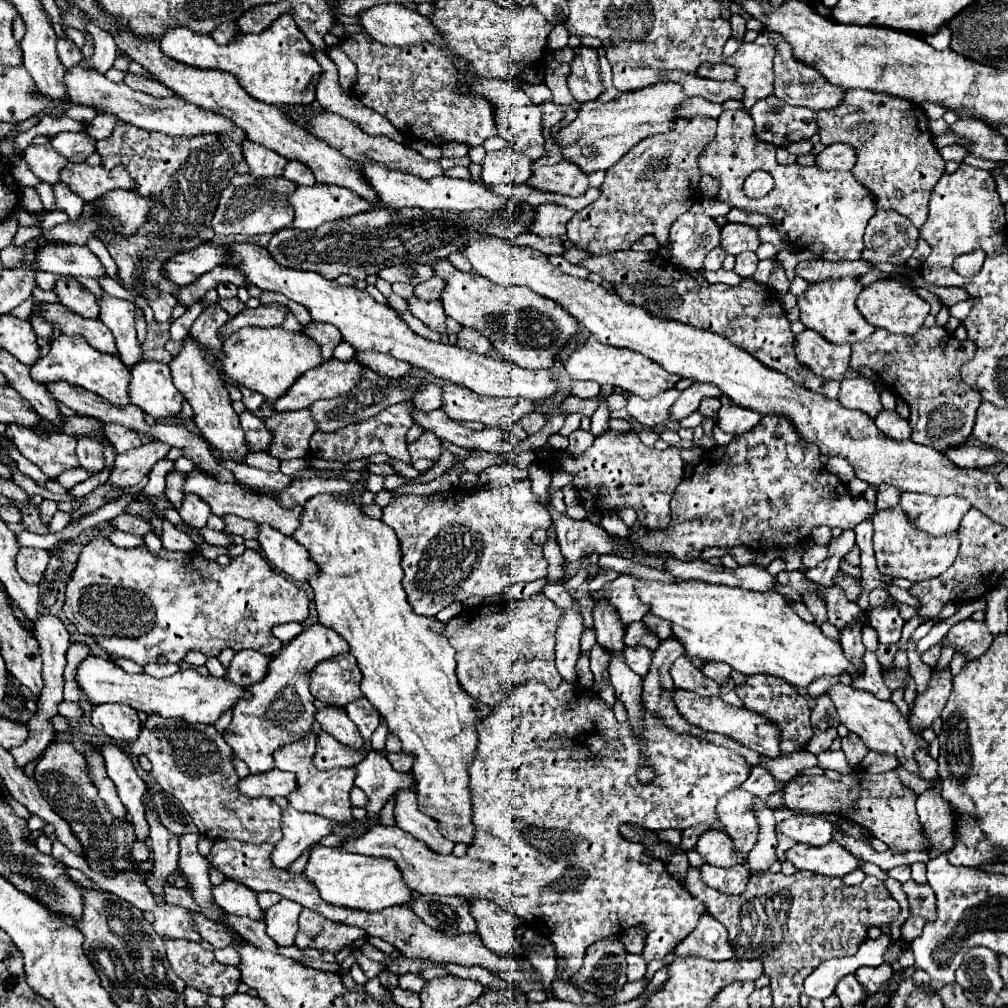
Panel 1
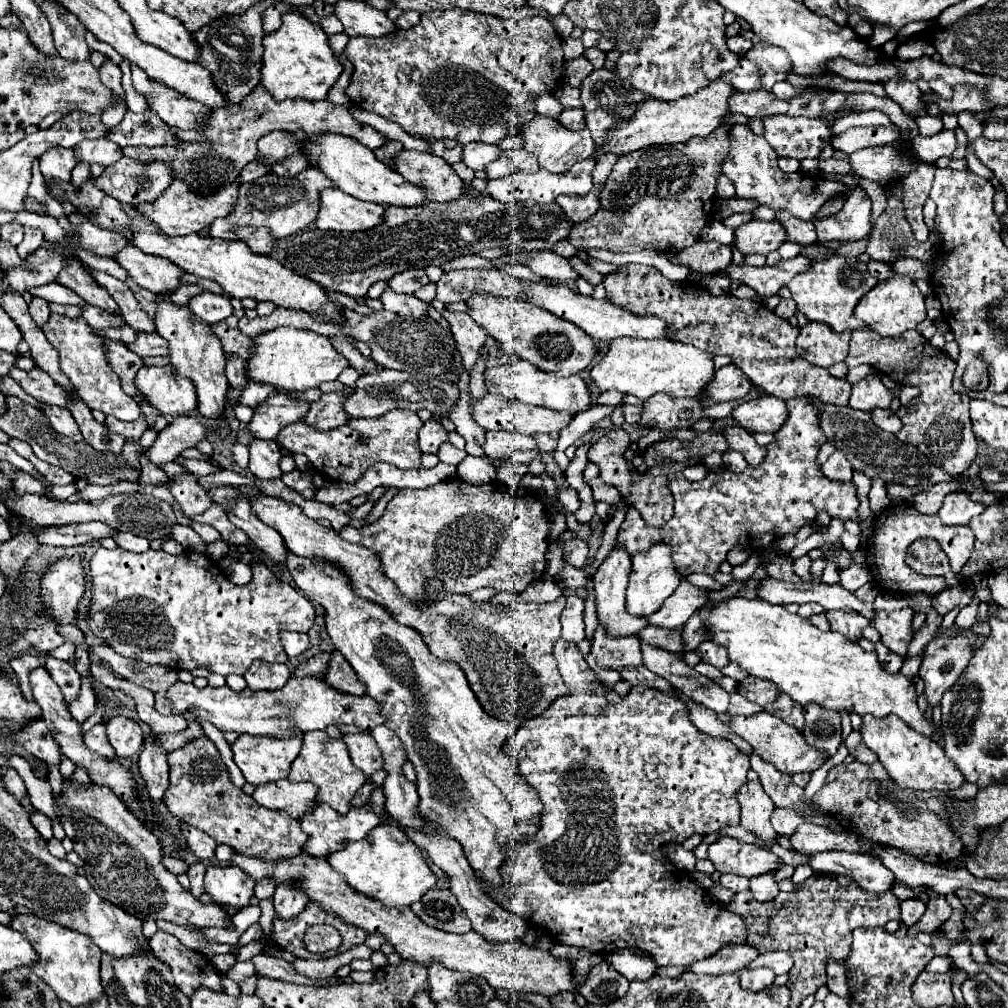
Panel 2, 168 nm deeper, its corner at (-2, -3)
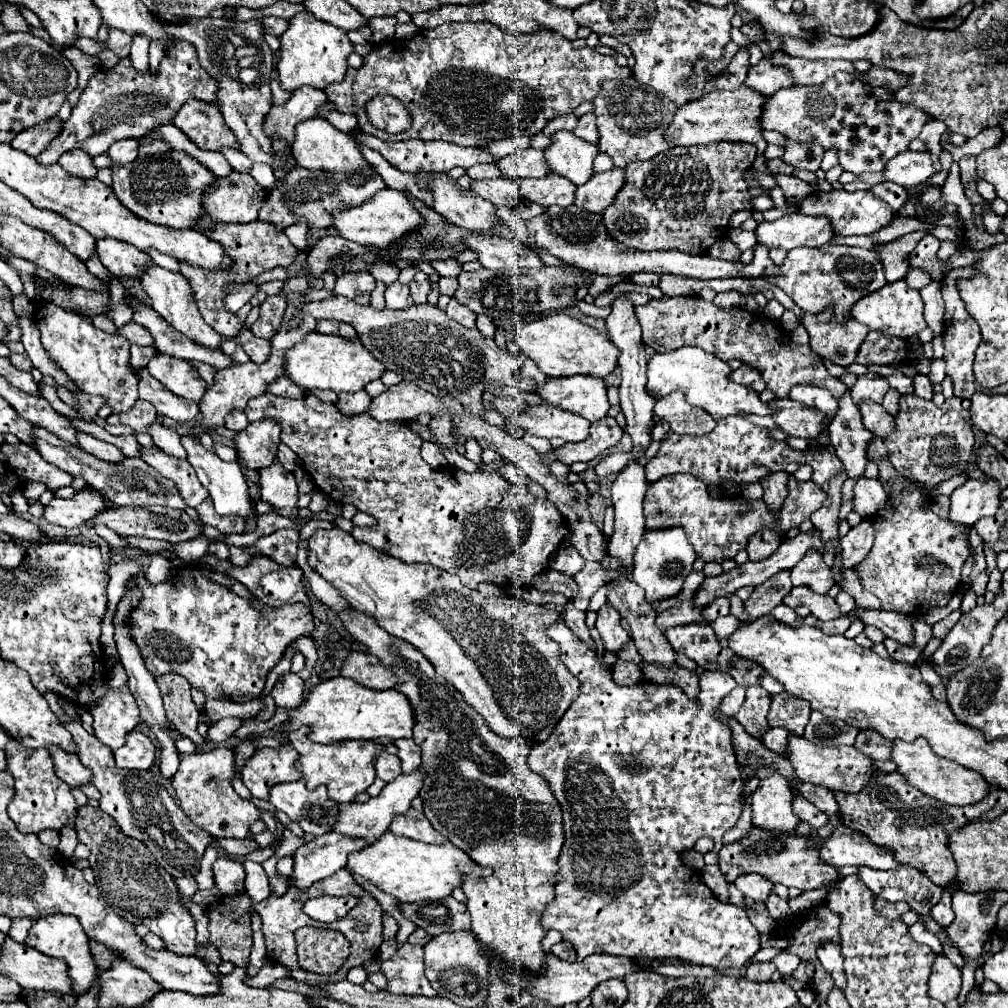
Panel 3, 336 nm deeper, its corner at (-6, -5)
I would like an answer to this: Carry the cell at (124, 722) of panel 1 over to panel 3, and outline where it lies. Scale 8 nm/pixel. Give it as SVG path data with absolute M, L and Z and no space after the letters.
M134 730L128 734L126 744L114 750L114 758L118 768L150 770L156 764L156 746L146 734Z

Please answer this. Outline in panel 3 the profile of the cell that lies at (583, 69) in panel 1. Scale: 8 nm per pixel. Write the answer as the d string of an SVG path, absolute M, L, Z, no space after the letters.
M636 78L604 82L594 98L594 106L600 132L598 148L614 160L614 166L624 168L628 162L654 158L656 154L674 146L664 138L664 130L668 130L672 124L672 114L676 114L678 106L670 98L664 98L664 94L658 90L636 82Z

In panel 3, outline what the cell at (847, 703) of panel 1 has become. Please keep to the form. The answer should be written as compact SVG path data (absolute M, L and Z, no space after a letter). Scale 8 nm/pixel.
M918 738L914 742L896 740L894 750L892 750L892 760L898 764L898 770L908 778L908 782L912 782L912 786L916 786L922 794L932 796L944 804L968 806L968 804L980 802L982 798L990 794L990 784L978 772L966 770L964 766L952 760L940 758L938 754L934 754L928 742L924 742L924 738Z

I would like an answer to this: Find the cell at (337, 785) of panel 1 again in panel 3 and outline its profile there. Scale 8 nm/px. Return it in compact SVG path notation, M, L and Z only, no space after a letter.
M302 726L298 730L292 730L292 734L288 734L290 744L294 746L294 750L298 752L298 768L304 774L304 782L308 786L308 790L318 788L320 784L324 784L328 788L328 796L336 802L336 804L346 804L346 802L354 802L356 794L364 792L376 778L376 758L378 754L384 752L384 744L376 742L376 740L344 740L344 742L336 742L336 744L316 744L308 738L310 728Z

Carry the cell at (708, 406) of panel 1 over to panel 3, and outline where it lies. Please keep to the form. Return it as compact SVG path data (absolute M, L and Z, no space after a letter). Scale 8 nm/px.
M774 472L768 478L764 478L762 482L764 488L764 502L768 506L768 510L772 510L772 514L776 514L776 510L780 510L780 506L784 504L784 498L788 496L788 474L786 472Z

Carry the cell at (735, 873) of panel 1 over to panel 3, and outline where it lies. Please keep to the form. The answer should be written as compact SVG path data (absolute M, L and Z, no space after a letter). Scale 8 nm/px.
M744 874L734 882L734 886L746 896L756 902L766 902L768 894L774 890L774 884L768 882L768 878L762 878L760 874Z

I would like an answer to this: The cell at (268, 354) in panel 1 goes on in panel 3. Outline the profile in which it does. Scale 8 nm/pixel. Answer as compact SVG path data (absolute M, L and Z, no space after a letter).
M312 332L304 342L286 350L286 376L290 376L304 390L332 390L332 392L356 392L364 390L366 384L382 378L386 366L378 362L360 340L346 342L346 338L334 334Z

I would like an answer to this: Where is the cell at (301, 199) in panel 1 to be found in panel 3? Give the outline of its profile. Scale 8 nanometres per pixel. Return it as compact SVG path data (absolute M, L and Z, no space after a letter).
M390 188L380 190L362 206L334 212L334 228L340 232L340 236L358 244L372 244L376 248L390 248L402 236L410 232L418 232L422 226L424 226L422 214L408 202L408 198L402 192Z

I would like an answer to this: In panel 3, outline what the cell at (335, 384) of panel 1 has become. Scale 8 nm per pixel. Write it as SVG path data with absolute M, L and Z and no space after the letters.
M260 420L248 424L246 430L234 438L236 462L248 470L268 468L276 460L280 444L280 426L274 420Z

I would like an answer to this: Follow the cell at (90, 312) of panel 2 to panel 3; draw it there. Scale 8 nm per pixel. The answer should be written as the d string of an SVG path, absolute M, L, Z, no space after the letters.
M130 322L124 328L118 330L118 334L122 334L124 338L128 338L130 344L140 344L140 346L154 346L152 342L152 334L148 334L148 330L144 330L144 326Z

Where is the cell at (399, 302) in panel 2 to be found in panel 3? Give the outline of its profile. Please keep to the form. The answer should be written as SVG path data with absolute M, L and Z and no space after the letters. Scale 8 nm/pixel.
M394 282L386 288L386 306L392 310L406 310L408 306L412 306L412 298L406 296L406 284Z

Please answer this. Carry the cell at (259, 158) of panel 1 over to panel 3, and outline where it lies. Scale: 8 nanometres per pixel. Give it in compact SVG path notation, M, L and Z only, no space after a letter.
M302 86L300 90L292 92L292 98L284 106L272 106L264 130L266 134L278 134L288 144L294 142L294 128L298 122L312 118L318 114L320 102L326 102L326 94L322 90L312 90L308 86Z

